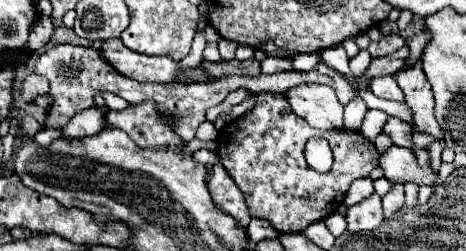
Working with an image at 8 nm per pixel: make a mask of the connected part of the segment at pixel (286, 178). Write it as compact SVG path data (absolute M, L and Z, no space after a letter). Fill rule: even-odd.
M257 94L257 104L251 112L231 120L219 132L217 150L221 164L241 190L249 214L267 220L279 234L303 232L311 222L333 214L343 202L349 186L357 178L365 178L377 166L375 146L359 132L325 132L325 140L333 150L333 168L329 172L313 170L303 156L305 142L315 136L303 118L299 118L285 94Z

